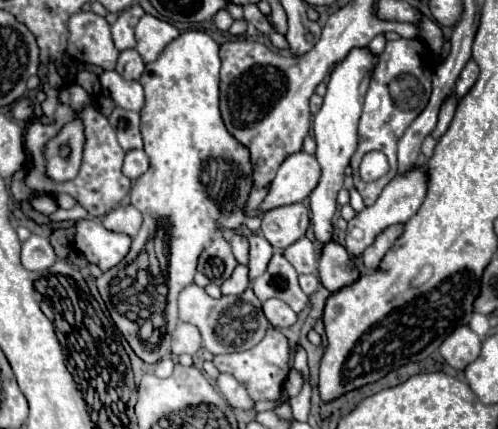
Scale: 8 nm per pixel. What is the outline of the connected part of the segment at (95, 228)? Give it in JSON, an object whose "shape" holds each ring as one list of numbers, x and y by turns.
{"shape":[[81,219,75,231,75,249,79,249,89,263,95,263,101,271,109,271,121,263,129,251,131,239,121,233,107,231,101,221]]}

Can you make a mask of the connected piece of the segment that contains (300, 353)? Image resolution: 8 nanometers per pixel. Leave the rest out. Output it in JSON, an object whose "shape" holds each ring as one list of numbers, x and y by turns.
{"shape":[[297,347,295,355,293,355,293,369,301,371,305,377,309,377,309,371,307,371,307,355,305,355,303,347]]}

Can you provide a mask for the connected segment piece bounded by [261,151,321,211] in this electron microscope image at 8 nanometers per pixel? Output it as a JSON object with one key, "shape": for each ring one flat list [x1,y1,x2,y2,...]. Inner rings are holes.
{"shape":[[305,151,289,155,279,167,275,179,271,181,269,195,261,203,261,211,303,201,317,187,319,177,321,177,321,167,315,155,309,155]]}

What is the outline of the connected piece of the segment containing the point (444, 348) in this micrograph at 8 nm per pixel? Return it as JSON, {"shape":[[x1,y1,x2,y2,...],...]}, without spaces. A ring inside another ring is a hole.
{"shape":[[467,325,457,327,457,331,453,331,453,335,449,335,445,339,445,343,439,347,439,351,451,367,465,369,469,363,473,363,479,357,481,339]]}

